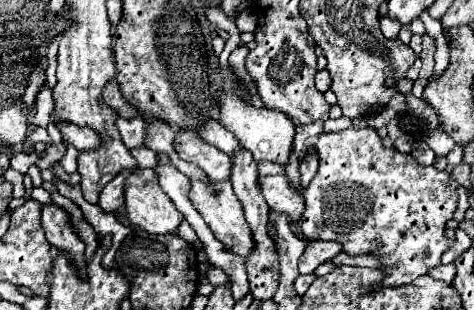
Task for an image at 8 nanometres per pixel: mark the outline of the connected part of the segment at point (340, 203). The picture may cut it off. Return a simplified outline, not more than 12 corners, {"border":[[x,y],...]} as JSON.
{"border":[[373,128],[323,132],[303,192],[307,240],[395,266],[441,264],[447,170]]}

